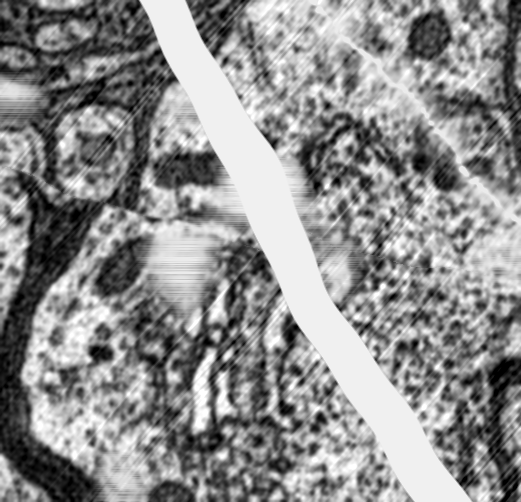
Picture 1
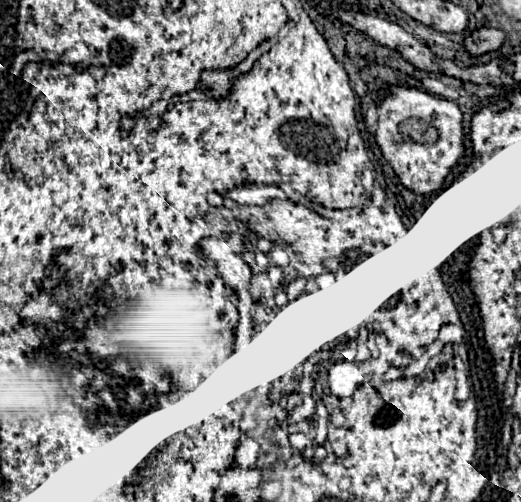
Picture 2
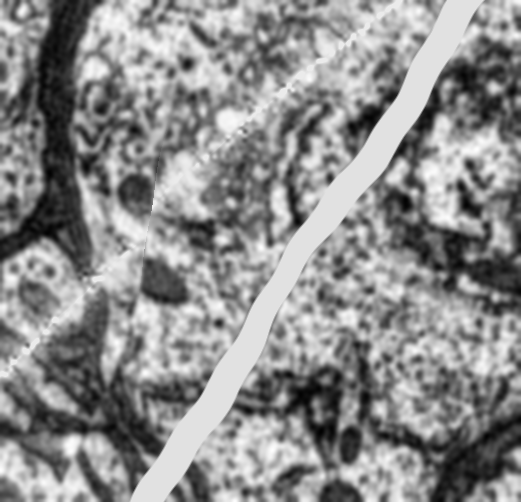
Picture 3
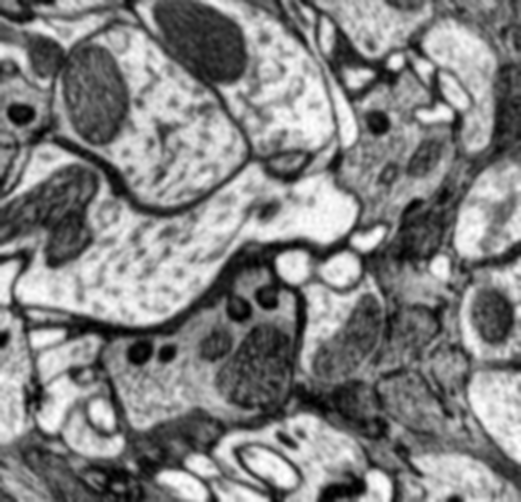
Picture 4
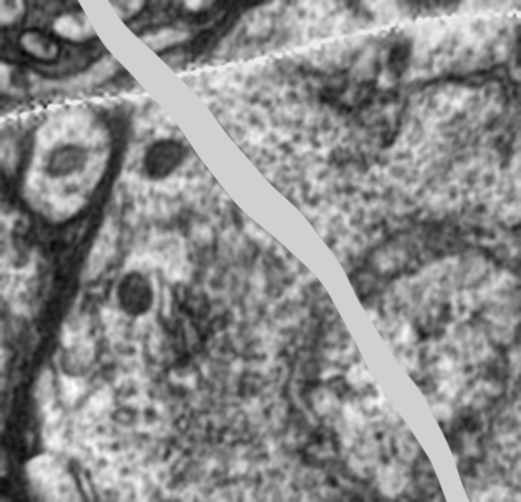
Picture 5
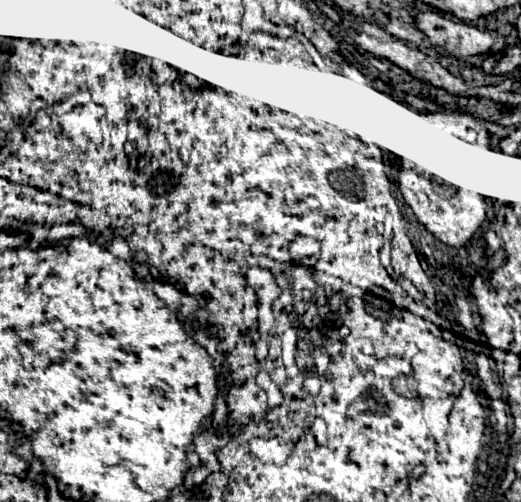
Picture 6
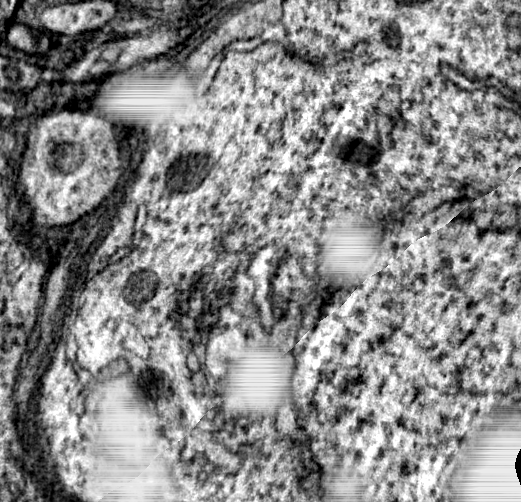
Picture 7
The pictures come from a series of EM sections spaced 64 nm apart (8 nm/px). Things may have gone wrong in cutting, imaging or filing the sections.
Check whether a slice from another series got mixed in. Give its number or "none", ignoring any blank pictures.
4

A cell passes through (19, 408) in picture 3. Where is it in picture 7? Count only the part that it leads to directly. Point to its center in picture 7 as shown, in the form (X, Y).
(84, 16)

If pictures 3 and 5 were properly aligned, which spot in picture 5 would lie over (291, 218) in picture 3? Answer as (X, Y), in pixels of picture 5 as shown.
(279, 277)

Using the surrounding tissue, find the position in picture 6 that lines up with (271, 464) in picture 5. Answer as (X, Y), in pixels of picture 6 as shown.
(226, 468)

